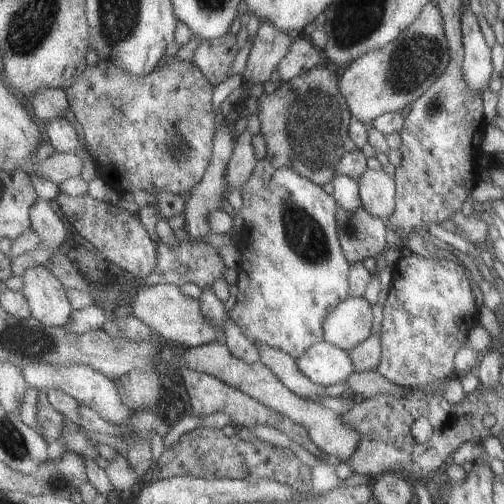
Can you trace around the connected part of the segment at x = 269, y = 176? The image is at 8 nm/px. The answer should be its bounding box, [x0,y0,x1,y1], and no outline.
[230,158,352,359]

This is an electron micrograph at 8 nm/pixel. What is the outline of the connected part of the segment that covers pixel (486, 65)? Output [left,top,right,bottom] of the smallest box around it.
[462,6,491,92]

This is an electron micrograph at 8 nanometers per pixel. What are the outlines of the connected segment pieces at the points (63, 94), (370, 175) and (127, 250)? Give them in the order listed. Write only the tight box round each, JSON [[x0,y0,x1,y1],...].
[[31,88,70,123],[359,158,396,220],[56,192,158,278]]

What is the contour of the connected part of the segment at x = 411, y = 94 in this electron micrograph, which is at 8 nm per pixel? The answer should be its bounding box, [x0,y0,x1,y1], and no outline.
[340,2,452,123]

